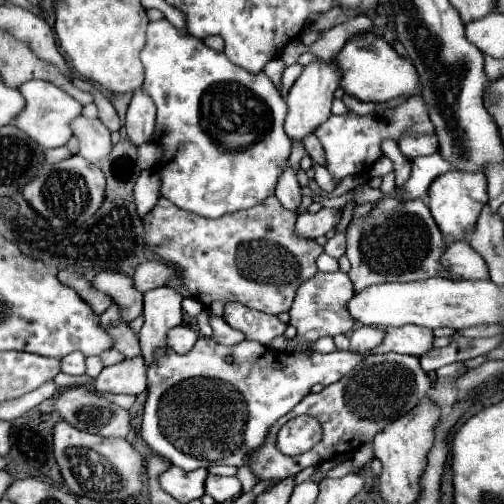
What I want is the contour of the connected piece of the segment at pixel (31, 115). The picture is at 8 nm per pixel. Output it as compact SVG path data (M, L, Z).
M48 81L22 83L22 87L18 87L18 91L26 99L26 107L22 109L22 113L14 121L16 127L20 131L26 131L26 135L30 135L30 139L34 139L42 147L48 147L48 149L62 147L72 137L70 121L80 115L82 105L78 101L74 101L68 93L64 93L62 89L58 89L56 85L52 85Z

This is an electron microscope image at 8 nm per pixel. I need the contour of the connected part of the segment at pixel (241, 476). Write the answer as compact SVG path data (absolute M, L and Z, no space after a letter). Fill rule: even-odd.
M248 466L240 467L236 476L242 483L243 493L250 492L258 483L257 477L250 471Z

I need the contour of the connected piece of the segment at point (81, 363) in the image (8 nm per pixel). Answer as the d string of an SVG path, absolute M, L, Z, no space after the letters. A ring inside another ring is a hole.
M78 351L66 355L62 359L62 371L68 375L84 375L86 373L86 357Z

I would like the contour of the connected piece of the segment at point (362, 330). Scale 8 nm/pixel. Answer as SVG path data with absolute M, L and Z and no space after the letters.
M358 327L350 337L350 349L358 353L368 353L376 349L384 339L384 331L376 327Z

